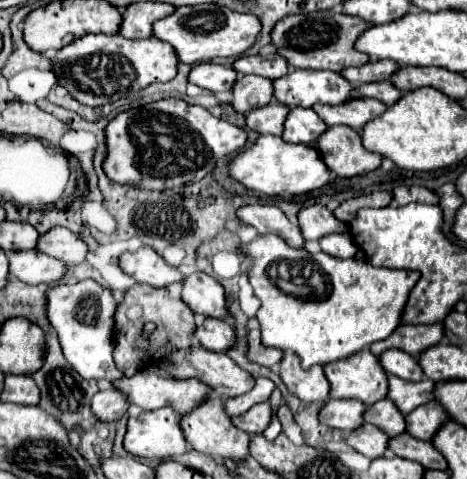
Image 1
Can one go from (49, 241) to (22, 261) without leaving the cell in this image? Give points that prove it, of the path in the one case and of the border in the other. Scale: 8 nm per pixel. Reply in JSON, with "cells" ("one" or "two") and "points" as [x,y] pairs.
{"cells":"two","points":[[35,249],[38,252],[47,254],[48,256],[52,256],[52,258],[55,258],[56,260],[60,260],[60,262],[67,264],[67,267]]}

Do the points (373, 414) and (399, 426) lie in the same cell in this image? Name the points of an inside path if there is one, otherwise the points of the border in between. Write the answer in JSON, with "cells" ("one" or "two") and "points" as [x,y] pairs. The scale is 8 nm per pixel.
{"cells":"one","points":[[392,425]]}

